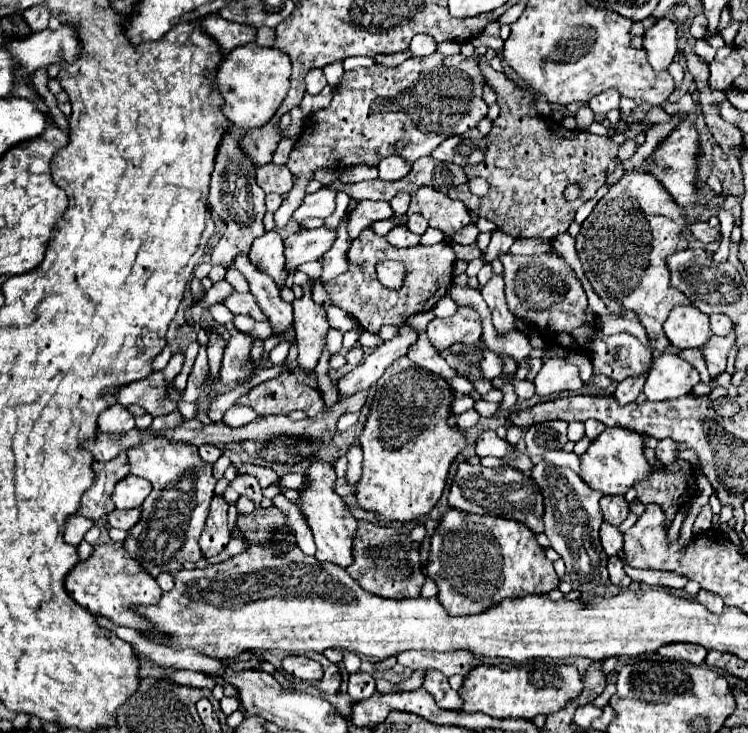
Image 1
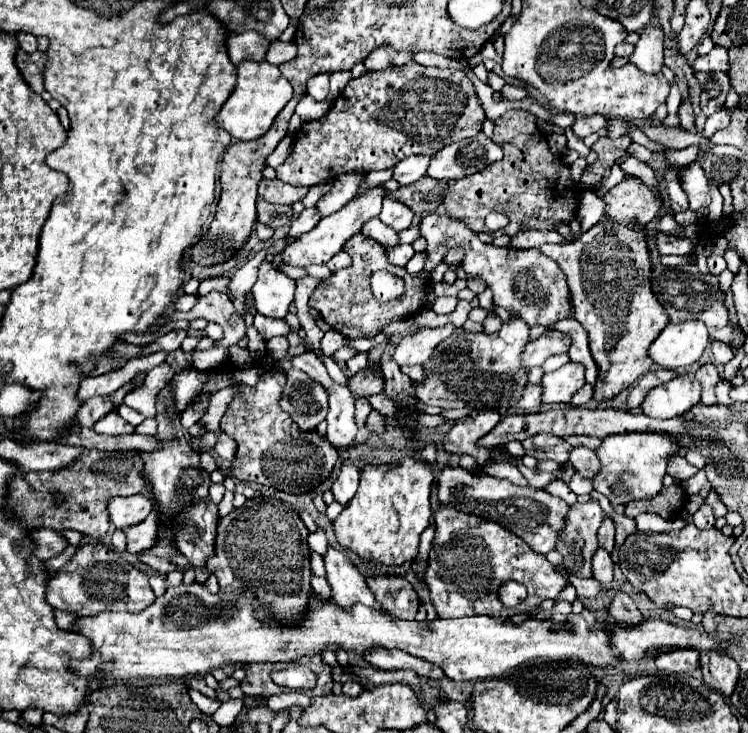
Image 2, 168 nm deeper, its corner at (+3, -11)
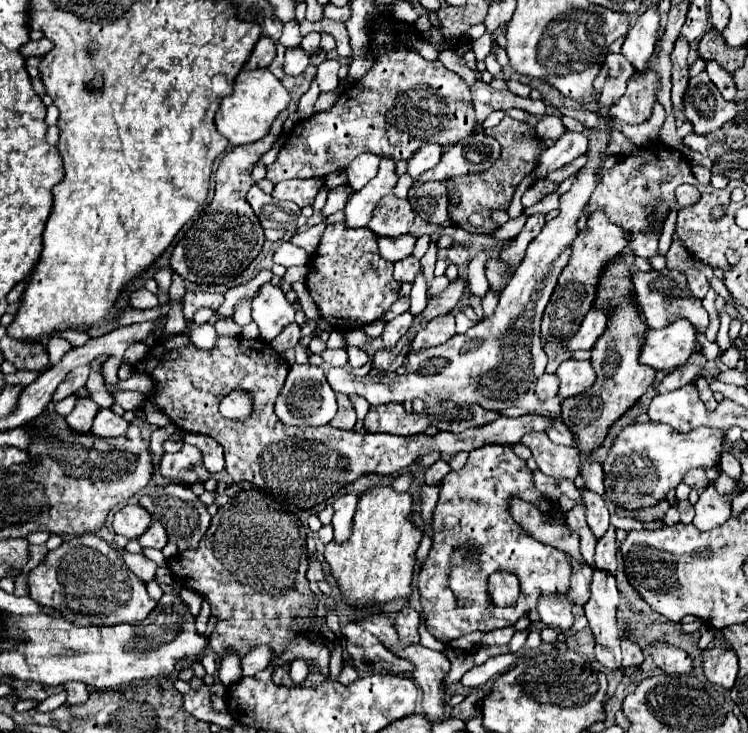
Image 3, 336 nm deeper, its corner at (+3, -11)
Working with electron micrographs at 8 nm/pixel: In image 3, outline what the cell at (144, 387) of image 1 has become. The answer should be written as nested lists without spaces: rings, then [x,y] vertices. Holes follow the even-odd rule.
[[[78,399],[72,413],[66,415],[66,421],[74,431],[88,433],[96,413],[98,413],[98,405],[92,399]]]

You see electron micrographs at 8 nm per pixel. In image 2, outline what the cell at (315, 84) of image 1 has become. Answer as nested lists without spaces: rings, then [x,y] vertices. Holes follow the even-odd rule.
[[[320,73],[320,75],[312,77],[312,79],[308,79],[306,93],[314,101],[324,101],[328,97],[328,73]]]

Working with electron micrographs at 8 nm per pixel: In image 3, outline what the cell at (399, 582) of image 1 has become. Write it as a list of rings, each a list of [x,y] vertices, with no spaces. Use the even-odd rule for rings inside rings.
[[[404,609],[396,615],[396,627],[398,627],[398,635],[400,641],[404,645],[412,645],[412,643],[420,643],[420,633],[418,633],[418,625],[420,625],[420,613],[410,609]]]

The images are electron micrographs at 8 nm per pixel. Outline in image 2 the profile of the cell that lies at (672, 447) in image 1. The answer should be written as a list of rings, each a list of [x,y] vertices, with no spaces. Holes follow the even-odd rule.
[[[672,455],[672,459],[668,459],[668,475],[672,475],[678,481],[686,481],[688,477],[692,477],[698,469],[692,467],[682,455]]]

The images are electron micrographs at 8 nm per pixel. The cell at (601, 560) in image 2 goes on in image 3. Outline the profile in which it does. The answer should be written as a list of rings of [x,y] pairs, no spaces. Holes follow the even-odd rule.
[[[594,571],[592,595],[584,605],[584,613],[596,637],[596,661],[600,661],[610,671],[620,671],[622,667],[620,635],[616,627],[616,605],[616,579],[606,571]]]

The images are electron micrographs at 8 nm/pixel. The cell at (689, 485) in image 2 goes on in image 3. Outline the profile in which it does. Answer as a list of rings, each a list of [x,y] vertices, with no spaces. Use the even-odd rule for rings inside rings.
[[[710,484],[708,491],[700,495],[694,509],[696,509],[696,517],[692,523],[702,531],[722,525],[732,515],[732,503],[726,501],[722,495],[718,495],[713,484]]]

